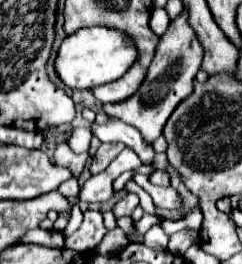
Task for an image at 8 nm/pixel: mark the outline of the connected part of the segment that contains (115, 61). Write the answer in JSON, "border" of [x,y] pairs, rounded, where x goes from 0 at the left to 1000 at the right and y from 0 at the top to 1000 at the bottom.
{"border":[[[351,102],[260,155],[236,201],[227,261],[269,322],[302,337],[376,337],[508,292],[566,231],[566,208],[574,201],[558,163],[508,117],[450,110],[450,102]]]}

